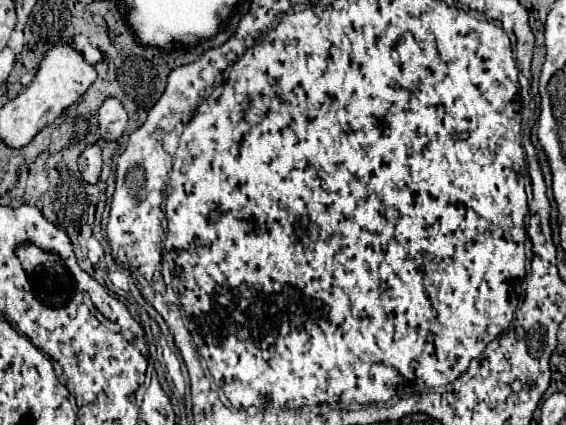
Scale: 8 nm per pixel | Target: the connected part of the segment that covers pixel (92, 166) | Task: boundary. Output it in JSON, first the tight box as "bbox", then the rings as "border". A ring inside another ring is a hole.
{"bbox":[79,145,103,185],"border":[[[91,145],[83,151],[83,155],[79,157],[79,169],[81,169],[81,175],[87,183],[95,185],[99,181],[99,175],[101,175],[101,167],[103,167],[103,161],[101,161],[101,149],[97,145]]]}

